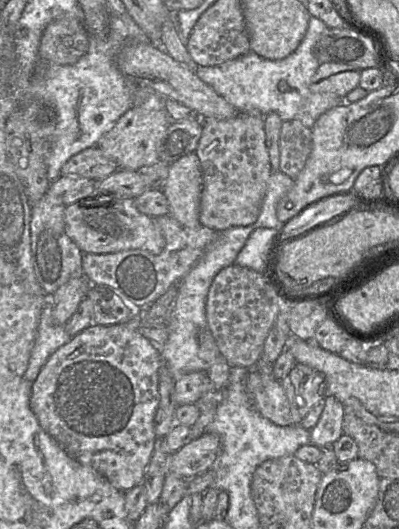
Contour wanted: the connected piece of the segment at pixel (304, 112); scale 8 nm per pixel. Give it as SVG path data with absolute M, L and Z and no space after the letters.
M311 16L302 41L283 59L269 60L250 50L238 58L215 66L195 66L194 71L203 82L211 86L239 112L262 116L275 112L283 122L299 120L305 127L312 129L319 116L329 109L350 104L346 97L315 93L310 90L311 79L320 66L314 55L314 47L327 28L322 20Z

